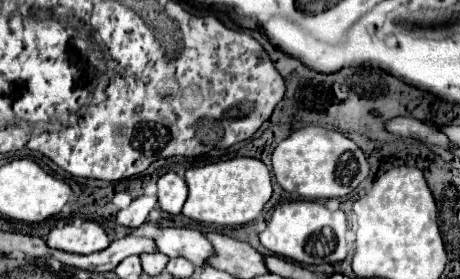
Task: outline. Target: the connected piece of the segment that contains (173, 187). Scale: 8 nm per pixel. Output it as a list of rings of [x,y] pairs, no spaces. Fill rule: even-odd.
[[[168,172],[158,180],[158,204],[168,214],[180,214],[188,198],[186,180],[176,172]]]

